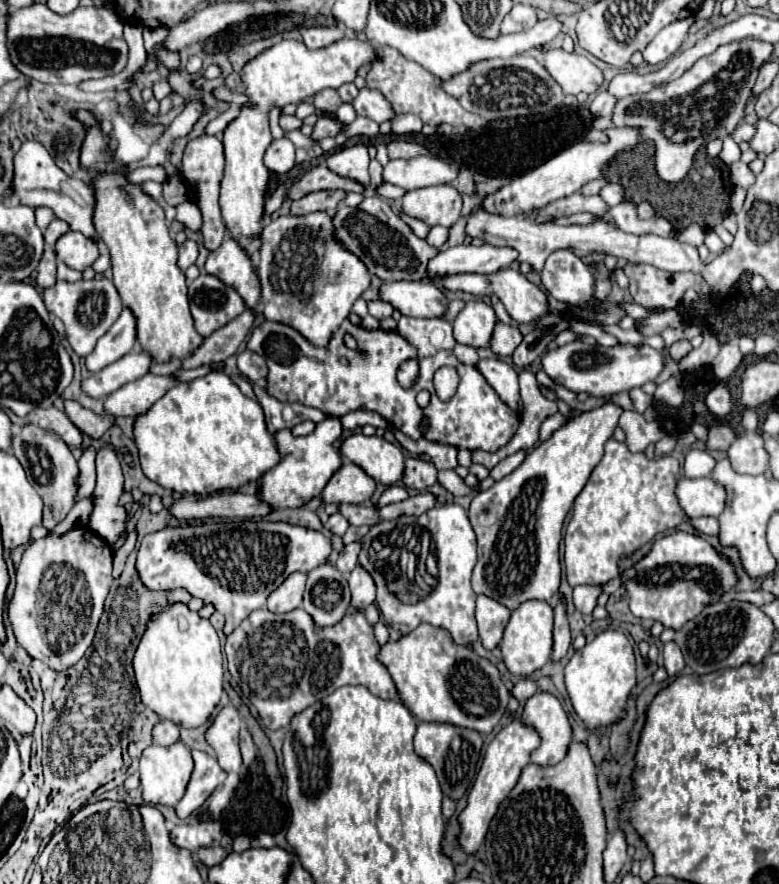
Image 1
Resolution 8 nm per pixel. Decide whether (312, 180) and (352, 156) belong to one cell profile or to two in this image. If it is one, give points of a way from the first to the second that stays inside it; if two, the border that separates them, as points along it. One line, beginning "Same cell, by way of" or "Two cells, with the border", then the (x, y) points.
Two cells, with the border (324, 162), (331, 171), (343, 177), (350, 177), (368, 187)

